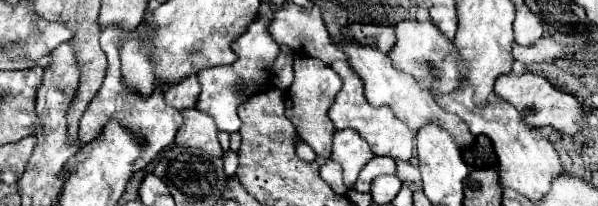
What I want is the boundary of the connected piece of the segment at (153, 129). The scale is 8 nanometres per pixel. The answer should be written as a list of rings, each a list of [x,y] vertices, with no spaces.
[[[108,25],[102,29],[102,35],[100,35],[100,47],[102,51],[106,53],[108,57],[108,73],[106,73],[106,79],[98,91],[98,95],[90,101],[88,109],[84,111],[82,119],[80,119],[80,139],[84,139],[84,143],[96,139],[96,135],[100,133],[102,125],[108,121],[108,119],[120,119],[120,123],[124,123],[124,127],[132,127],[132,131],[136,131],[136,135],[144,137],[144,155],[140,157],[140,163],[136,163],[136,171],[144,169],[152,159],[156,159],[156,155],[174,143],[174,137],[176,137],[176,131],[178,127],[184,123],[184,117],[182,117],[182,111],[178,111],[176,107],[168,105],[164,101],[164,91],[162,89],[154,89],[154,93],[150,93],[148,97],[142,97],[140,93],[132,91],[130,87],[126,87],[124,83],[124,77],[120,73],[120,47],[126,39],[144,39],[144,33],[140,29],[134,29],[134,31],[126,31],[126,29],[120,29],[118,25]]]

